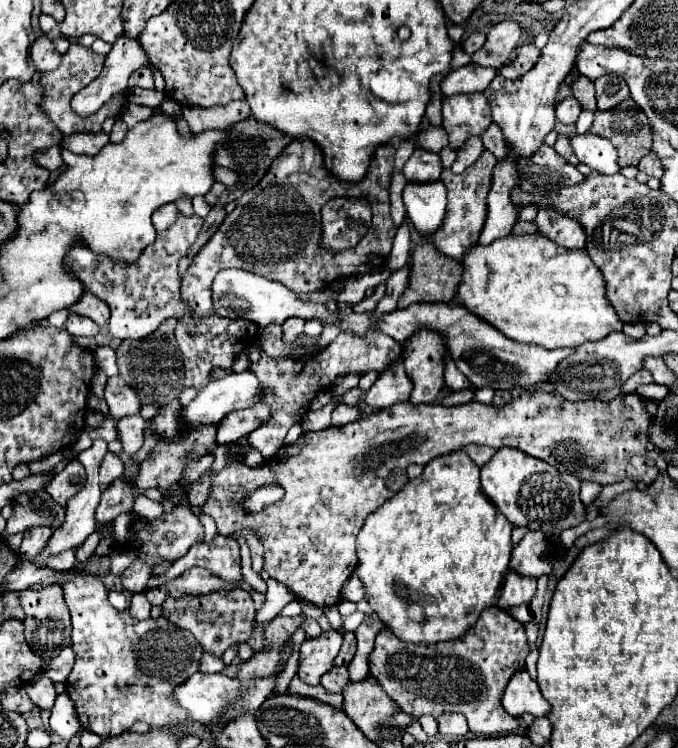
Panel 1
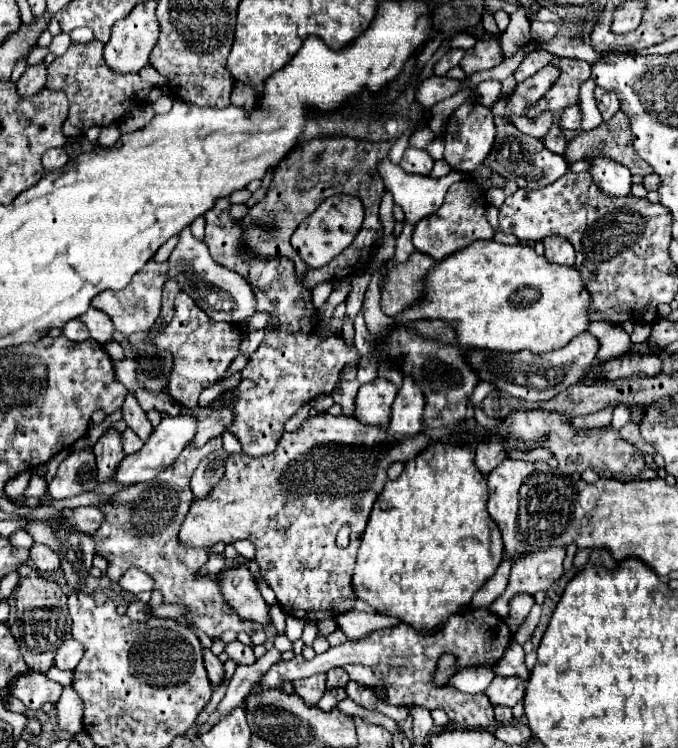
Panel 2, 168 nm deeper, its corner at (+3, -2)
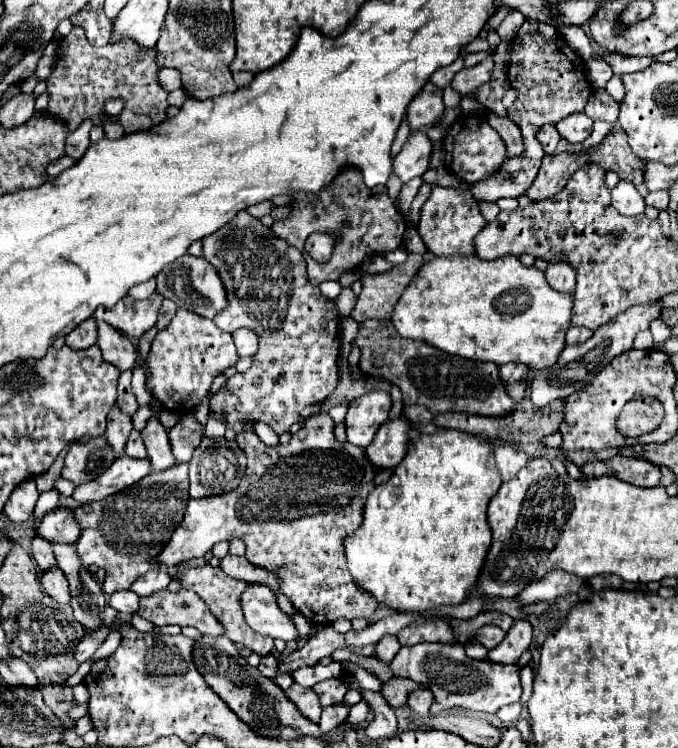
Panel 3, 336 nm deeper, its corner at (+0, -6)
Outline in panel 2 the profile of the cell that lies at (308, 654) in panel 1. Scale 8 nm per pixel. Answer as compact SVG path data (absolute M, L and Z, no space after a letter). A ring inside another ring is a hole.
M318 674L318 676L312 676L312 678L306 678L306 680L294 680L294 692L308 704L308 706L316 706L320 696L324 694L326 686L326 676L324 674Z

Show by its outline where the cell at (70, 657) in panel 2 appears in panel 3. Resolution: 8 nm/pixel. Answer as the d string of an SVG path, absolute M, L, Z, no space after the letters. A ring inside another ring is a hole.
M99 630L99 632L95 632L95 638L93 636L85 636L81 642L79 642L79 646L75 648L75 660L81 664L81 662L85 662L85 660L89 660L93 654L95 654L95 650L103 644L103 640L107 638L107 630Z

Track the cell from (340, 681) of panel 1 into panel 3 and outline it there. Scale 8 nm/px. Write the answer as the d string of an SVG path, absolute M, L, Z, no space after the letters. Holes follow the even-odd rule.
M337 702L337 704L323 708L321 720L319 720L321 732L329 732L329 728L337 728L347 718L347 714L349 714L349 704L345 702Z

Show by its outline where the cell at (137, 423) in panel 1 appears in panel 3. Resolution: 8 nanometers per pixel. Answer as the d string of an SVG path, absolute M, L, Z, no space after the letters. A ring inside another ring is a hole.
M137 430L131 432L129 440L127 440L127 446L125 446L125 454L131 456L131 458L145 458L147 452L145 452L145 446L143 446L143 440L139 436Z

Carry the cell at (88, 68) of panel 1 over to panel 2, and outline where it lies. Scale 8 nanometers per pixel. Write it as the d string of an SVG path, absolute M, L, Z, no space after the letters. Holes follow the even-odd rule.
M92 40L88 44L72 42L64 56L54 58L54 62L48 66L46 88L62 90L70 100L70 114L62 128L66 138L84 136L92 126L102 128L104 124L114 124L128 108L148 104L146 96L152 90L152 86L148 82L142 82L138 74L112 72L112 68L108 68L102 58L102 44L98 40Z

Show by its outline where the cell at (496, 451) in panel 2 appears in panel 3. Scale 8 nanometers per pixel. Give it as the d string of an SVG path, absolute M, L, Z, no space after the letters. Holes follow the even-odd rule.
M505 446L495 448L495 464L497 464L497 470L499 470L503 482L511 480L519 472L519 468L523 468L523 464L527 464L527 460L529 460L529 456L523 450L515 452Z

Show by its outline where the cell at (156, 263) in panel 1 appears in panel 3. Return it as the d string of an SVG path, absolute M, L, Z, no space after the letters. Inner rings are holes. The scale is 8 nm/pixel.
M157 290L145 300L135 300L131 296L125 296L111 308L99 306L95 310L95 318L111 324L129 338L141 338L157 324L161 302L163 296Z

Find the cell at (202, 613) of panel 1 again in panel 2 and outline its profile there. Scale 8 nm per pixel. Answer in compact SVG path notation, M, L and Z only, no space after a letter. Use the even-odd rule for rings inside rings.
M210 440L202 448L188 446L184 448L184 452L180 452L174 464L170 464L164 472L160 472L160 476L156 476L156 480L126 486L122 492L114 494L110 502L100 504L104 520L100 528L94 532L96 552L104 556L108 562L110 582L118 582L128 568L140 568L146 574L150 574L156 582L154 588L164 594L166 604L180 604L186 608L186 614L180 618L180 622L194 622L210 638L222 636L226 630L234 630L234 632L246 632L254 644L264 644L266 642L264 628L256 622L236 616L236 612L232 612L232 608L226 604L220 592L222 576L198 574L208 560L206 550L184 548L178 542L180 526L194 500L190 490L190 476L200 464L200 460L206 458L210 452L218 450L220 446L222 440Z

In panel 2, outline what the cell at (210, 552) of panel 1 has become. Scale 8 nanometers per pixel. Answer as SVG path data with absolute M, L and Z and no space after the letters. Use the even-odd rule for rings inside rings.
M246 566L234 570L222 570L222 596L238 612L240 618L258 624L272 624L270 606L262 598L254 576Z

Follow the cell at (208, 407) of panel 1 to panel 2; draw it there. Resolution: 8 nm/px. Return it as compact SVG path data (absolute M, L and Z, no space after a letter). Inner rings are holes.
M166 416L166 418L162 418L162 422L154 430L154 434L146 440L144 448L140 452L136 452L136 454L126 456L120 462L120 466L116 468L116 472L112 476L112 482L128 486L128 484L146 482L146 480L156 478L156 474L160 470L168 468L176 460L176 456L182 452L182 448L186 448L192 442L194 432L196 432L196 420L192 416Z

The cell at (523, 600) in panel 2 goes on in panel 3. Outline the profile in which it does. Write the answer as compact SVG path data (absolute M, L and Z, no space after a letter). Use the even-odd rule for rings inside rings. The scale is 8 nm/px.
M517 618L509 628L507 636L503 638L503 642L489 650L487 658L501 664L515 664L521 658L521 654L529 648L531 634L533 634L531 622L525 618Z

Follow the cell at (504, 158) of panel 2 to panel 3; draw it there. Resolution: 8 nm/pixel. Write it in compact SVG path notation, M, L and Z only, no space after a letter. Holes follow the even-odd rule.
M489 114L487 116L487 122L491 124L491 128L495 128L499 132L499 136L503 138L505 146L507 146L507 158L515 158L515 156L521 156L525 152L525 146L523 146L523 138L519 134L519 126L509 120L509 118L501 118L497 114Z

